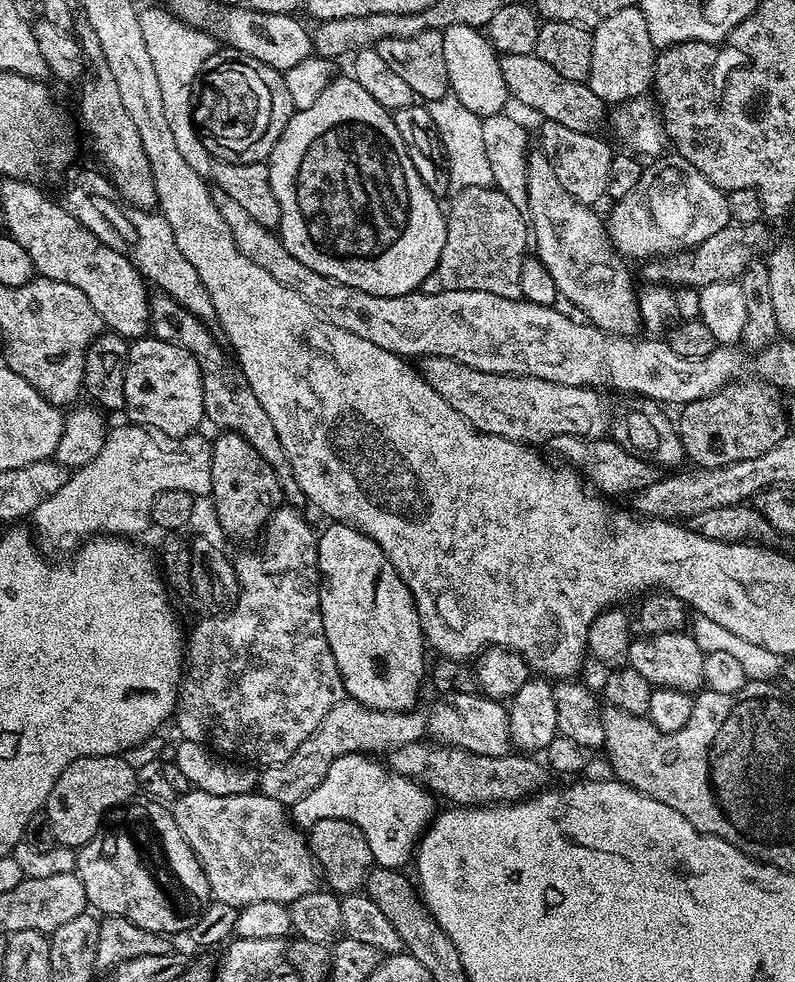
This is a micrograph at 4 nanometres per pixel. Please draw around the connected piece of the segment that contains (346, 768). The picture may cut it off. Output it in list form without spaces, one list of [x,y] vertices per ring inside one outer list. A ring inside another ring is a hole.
[[[351,752],[342,758],[334,758],[330,762],[330,770],[326,770],[326,778],[306,794],[296,804],[291,805],[290,816],[301,829],[307,830],[312,827],[314,822],[322,818],[342,818],[354,822],[362,834],[366,834],[366,842],[370,846],[370,854],[373,861],[381,868],[403,869],[404,863],[413,859],[416,851],[416,845],[420,842],[420,837],[428,831],[428,825],[432,823],[437,815],[438,803],[437,797],[428,789],[423,788],[421,784],[414,780],[407,780],[404,776],[399,776],[391,768],[380,764],[379,759],[363,752]]]

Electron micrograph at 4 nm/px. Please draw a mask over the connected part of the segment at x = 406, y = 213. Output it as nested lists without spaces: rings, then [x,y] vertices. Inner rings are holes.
[[[344,74],[344,77],[333,78],[328,83],[326,90],[316,101],[314,106],[293,111],[288,119],[286,130],[278,138],[274,146],[272,155],[266,161],[268,173],[270,174],[270,186],[274,198],[278,198],[280,207],[280,226],[282,239],[286,250],[298,258],[310,270],[318,270],[318,274],[328,276],[331,280],[336,280],[339,284],[354,286],[366,294],[378,294],[379,296],[401,296],[417,291],[423,285],[427,276],[432,273],[434,266],[438,266],[438,258],[442,258],[442,246],[446,246],[446,230],[448,221],[445,209],[440,209],[441,201],[429,188],[418,178],[418,170],[414,170],[414,162],[410,162],[410,154],[402,142],[402,134],[398,134],[398,126],[394,126],[392,113],[388,109],[378,106],[362,86],[353,80],[351,75]]]

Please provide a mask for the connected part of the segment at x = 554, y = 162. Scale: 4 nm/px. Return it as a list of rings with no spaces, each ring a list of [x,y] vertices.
[[[544,120],[541,125],[539,147],[546,154],[550,166],[554,166],[558,182],[566,186],[566,194],[583,204],[599,205],[599,200],[608,196],[607,182],[614,149],[606,141],[599,140],[599,135],[570,130],[570,126],[562,126],[562,122]]]

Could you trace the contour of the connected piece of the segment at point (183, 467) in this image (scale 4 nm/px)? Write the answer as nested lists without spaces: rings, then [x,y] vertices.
[[[123,422],[111,429],[108,436],[104,439],[104,445],[102,450],[98,450],[98,454],[90,462],[86,462],[86,466],[75,469],[69,475],[68,481],[62,486],[62,490],[58,490],[54,494],[50,494],[50,498],[46,498],[42,501],[35,510],[32,511],[30,517],[31,523],[36,523],[36,528],[44,536],[49,536],[52,540],[76,540],[79,541],[81,538],[92,538],[97,534],[111,534],[116,538],[136,538],[139,532],[144,532],[147,528],[150,528],[152,524],[152,507],[156,501],[156,496],[162,494],[164,491],[176,490],[191,493],[196,498],[201,496],[207,497],[212,491],[211,482],[211,456],[212,456],[212,445],[208,440],[204,441],[200,434],[193,434],[191,436],[181,436],[179,438],[165,438],[147,428],[141,428],[140,425],[131,422]]]

